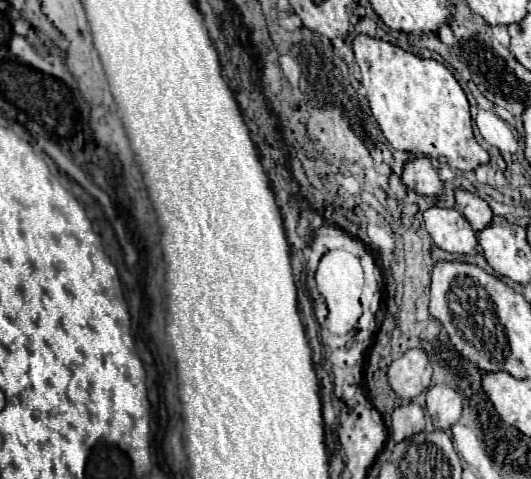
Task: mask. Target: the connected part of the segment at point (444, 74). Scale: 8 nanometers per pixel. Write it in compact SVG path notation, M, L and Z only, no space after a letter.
M367 34L355 36L353 52L371 114L395 150L437 158L441 164L449 164L463 172L489 162L487 150L483 150L473 136L467 96L441 62L421 58Z

